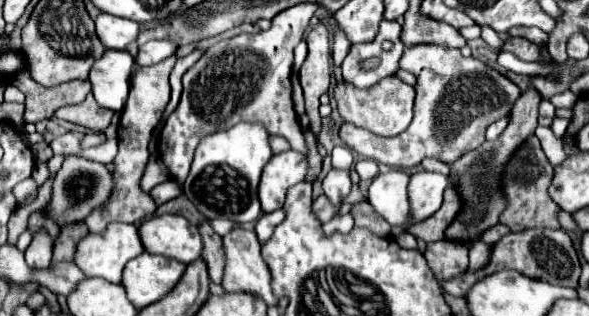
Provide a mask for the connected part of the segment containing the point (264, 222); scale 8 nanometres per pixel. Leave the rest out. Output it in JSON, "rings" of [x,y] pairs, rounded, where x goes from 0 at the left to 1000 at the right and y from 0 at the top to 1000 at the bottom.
{"rings":[[[470,661],[463,674],[447,674],[447,687],[440,687],[433,737],[443,769],[450,769],[450,756],[457,756],[457,744],[463,744],[463,731],[477,706],[477,693],[484,693],[484,661]]]}

